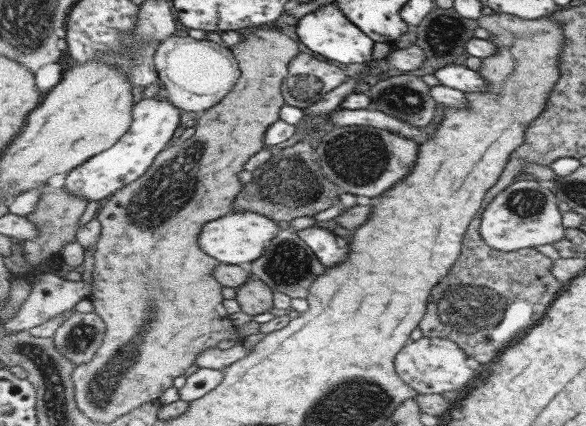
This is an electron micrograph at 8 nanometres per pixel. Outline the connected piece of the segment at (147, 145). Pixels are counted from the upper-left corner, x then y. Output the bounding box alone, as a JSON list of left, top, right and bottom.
[65,91,181,204]

